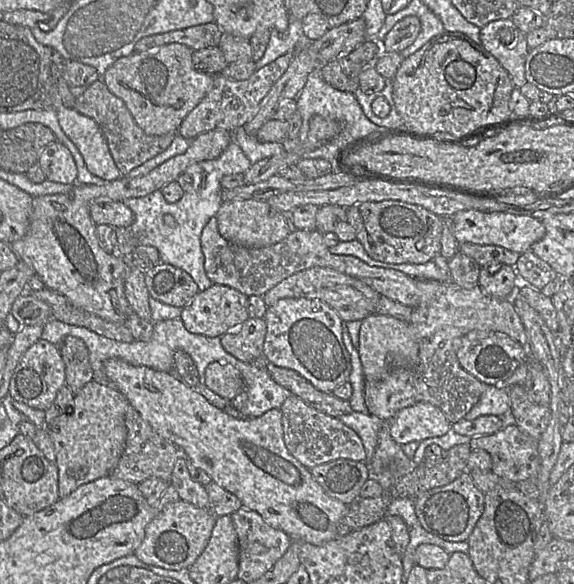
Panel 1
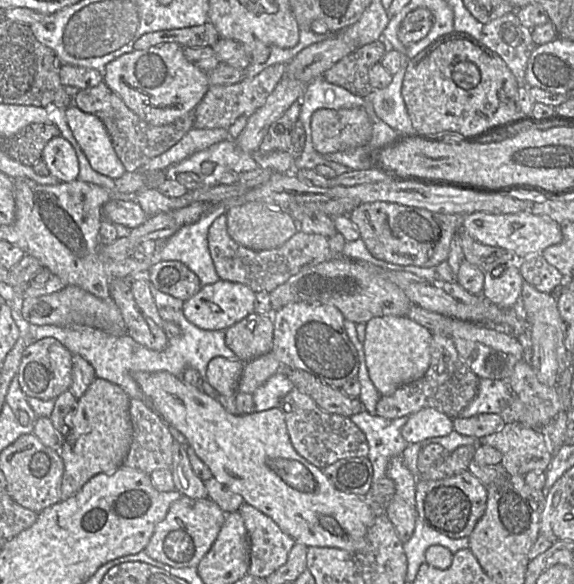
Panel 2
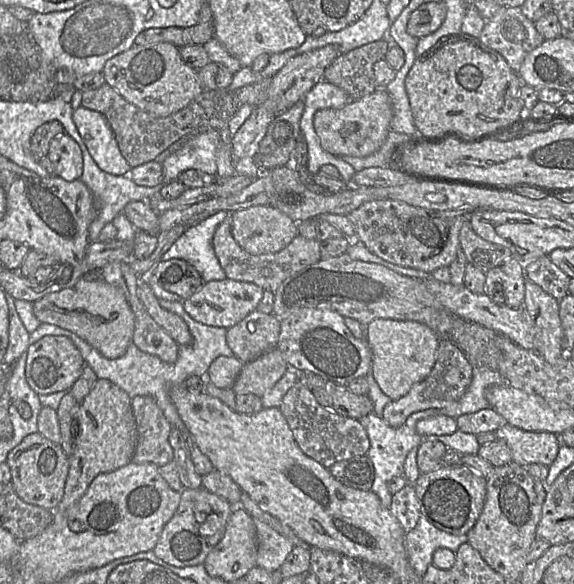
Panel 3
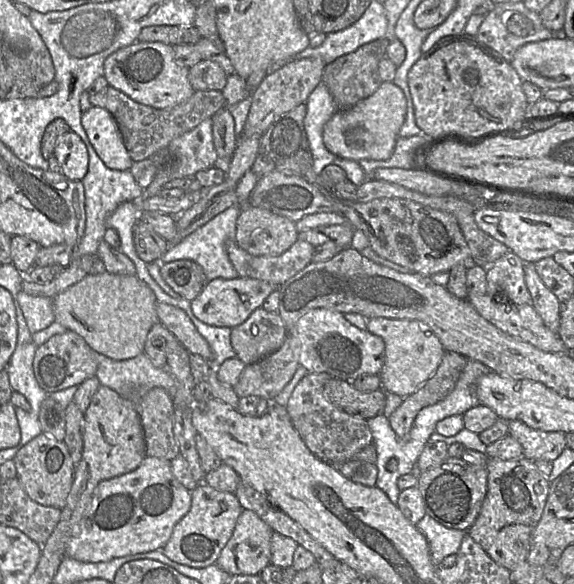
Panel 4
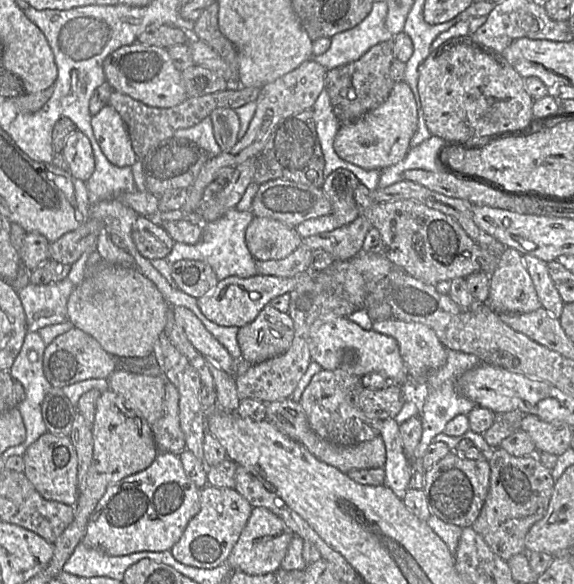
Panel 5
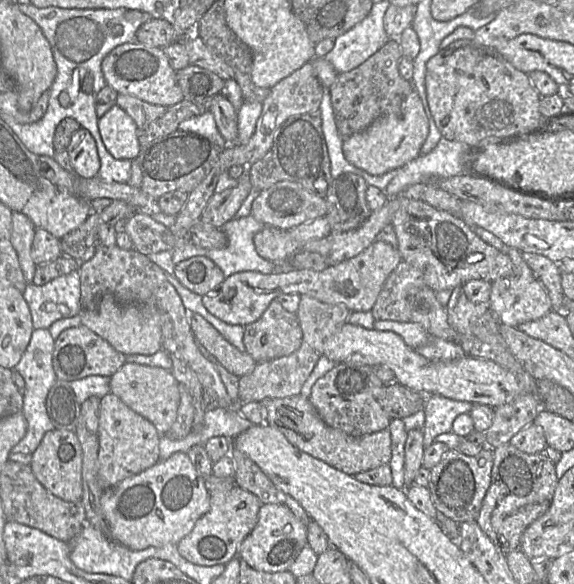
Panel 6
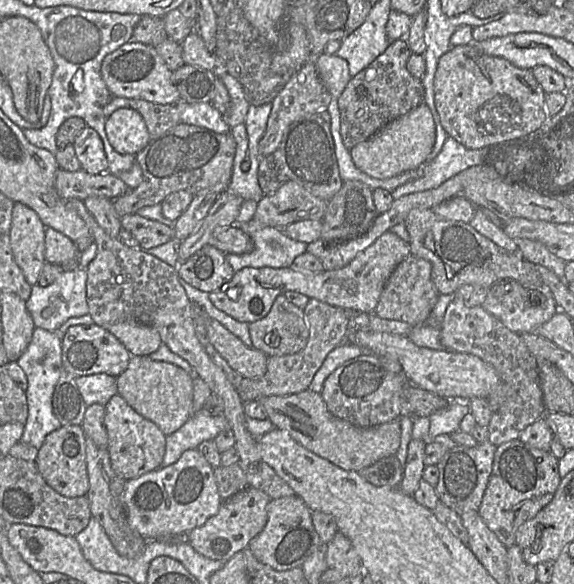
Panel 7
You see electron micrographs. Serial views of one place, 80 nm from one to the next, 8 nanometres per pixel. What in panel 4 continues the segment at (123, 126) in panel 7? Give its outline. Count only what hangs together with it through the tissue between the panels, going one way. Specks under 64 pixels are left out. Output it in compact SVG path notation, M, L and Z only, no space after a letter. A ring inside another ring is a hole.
M92 106L82 113L81 124L95 152L109 169L125 171L132 167L118 124L108 110Z

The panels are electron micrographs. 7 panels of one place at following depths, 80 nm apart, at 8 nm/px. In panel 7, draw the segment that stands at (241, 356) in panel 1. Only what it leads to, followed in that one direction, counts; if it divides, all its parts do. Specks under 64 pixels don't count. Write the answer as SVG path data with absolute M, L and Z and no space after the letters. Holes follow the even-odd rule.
M279 295L269 313L249 324L252 347L268 357L295 354L305 348L309 328L303 309Z

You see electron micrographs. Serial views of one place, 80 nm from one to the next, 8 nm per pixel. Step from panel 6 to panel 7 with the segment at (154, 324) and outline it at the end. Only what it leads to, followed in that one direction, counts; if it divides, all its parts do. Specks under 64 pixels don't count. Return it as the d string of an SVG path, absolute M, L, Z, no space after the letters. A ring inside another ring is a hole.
M120 322L106 326L130 352L131 356L148 356L161 346L159 332L150 325L136 322Z

